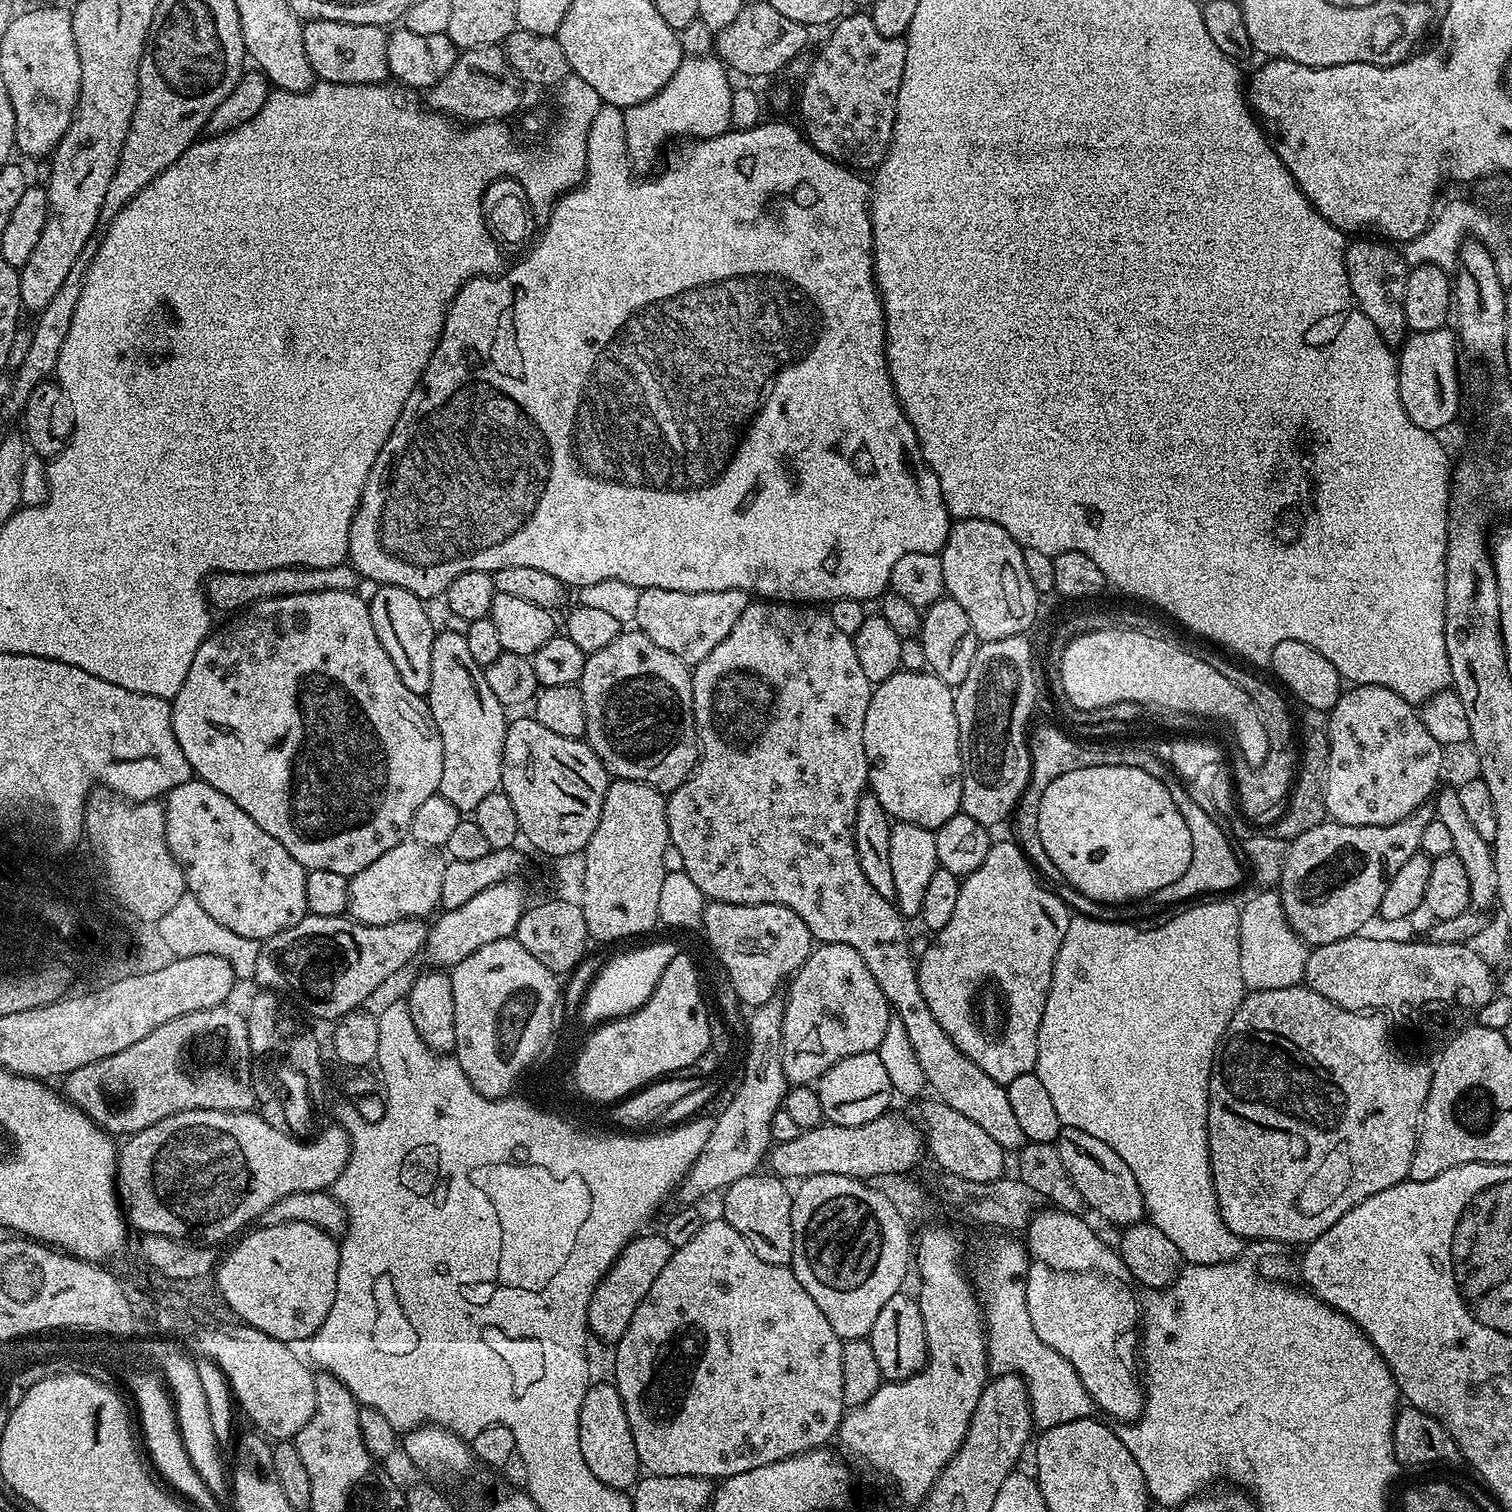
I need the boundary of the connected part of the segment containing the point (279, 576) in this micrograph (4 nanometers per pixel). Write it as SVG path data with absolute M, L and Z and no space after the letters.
M347 563L334 567L275 568L270 571L256 571L254 574L215 572L205 581L204 593L215 609L217 607L220 610L236 612L271 597L324 592L326 589L353 591L359 587L358 582L360 583L360 578L355 568Z

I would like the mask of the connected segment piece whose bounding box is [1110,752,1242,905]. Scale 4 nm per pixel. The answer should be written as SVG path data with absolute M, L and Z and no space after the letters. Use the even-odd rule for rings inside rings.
M1112 752L1110 766L1118 766L1119 764L1122 766L1134 766L1138 770L1146 770L1146 774L1154 774L1154 778L1158 778L1163 782L1174 798L1174 806L1178 806L1178 814L1182 814L1182 818L1186 818L1186 826L1190 829L1190 842L1192 843L1190 866L1186 870L1186 874L1182 874L1182 878L1178 878L1178 882L1166 886L1159 892L1158 900L1161 900L1164 904L1177 903L1176 905L1179 905L1181 902L1188 902L1196 897L1204 898L1209 894L1228 894L1224 892L1238 887L1242 860L1238 855L1237 849L1236 852L1232 849L1232 844L1228 841L1227 834L1220 829L1221 821L1216 816L1208 815L1199 808L1189 789L1181 783L1176 773L1156 755L1151 760L1140 760L1140 756L1132 756L1132 752ZM1191 896L1196 897L1191 898ZM1179 900L1184 901L1179 902Z

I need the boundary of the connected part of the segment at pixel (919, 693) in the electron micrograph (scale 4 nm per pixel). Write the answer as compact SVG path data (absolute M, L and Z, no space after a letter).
M901 670L875 685L862 738L870 761L868 788L893 821L935 830L961 811L962 758L956 698L953 689L937 676L927 670Z

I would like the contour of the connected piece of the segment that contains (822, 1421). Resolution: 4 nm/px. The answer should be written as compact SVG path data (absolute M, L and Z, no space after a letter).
M712 1218L705 1219L702 1230L698 1230L698 1234L694 1234L694 1238L690 1238L690 1242L686 1242L686 1246L673 1251L670 1262L666 1262L666 1267L660 1271L658 1278L654 1278L654 1283L646 1293L646 1298L642 1298L642 1302L638 1302L638 1310L634 1310L634 1318L630 1318L630 1326L626 1326L626 1334L622 1334L622 1338L614 1346L614 1352L616 1352L616 1377L614 1377L614 1383L618 1394L622 1398L622 1406L626 1410L630 1430L634 1434L634 1446L638 1450L641 1469L653 1476L701 1476L707 1480L719 1482L725 1476L742 1474L746 1470L758 1470L758 1466L766 1466L770 1462L778 1462L791 1456L801 1456L803 1452L813 1452L815 1448L825 1447L829 1443L827 1440L831 1436L833 1439L839 1433L840 1424L844 1421L846 1411L846 1405L842 1398L843 1345L844 1341L841 1340L840 1336L834 1334L834 1326L830 1326L830 1322L826 1322L826 1314L822 1314L822 1310L818 1310L818 1306L814 1306L814 1298L810 1298L810 1294L806 1294L806 1290L802 1290L802 1282L798 1282L798 1278L792 1273L791 1267L782 1264L771 1264L762 1258L758 1258L758 1254L754 1254L754 1250L750 1246L750 1242L746 1242L746 1238L742 1238L742 1234L738 1234L738 1230L734 1230L734 1226L730 1226L723 1218L716 1218L716 1220L712 1220Z

